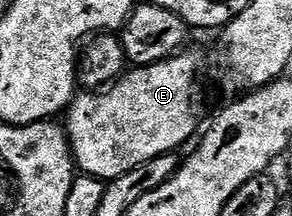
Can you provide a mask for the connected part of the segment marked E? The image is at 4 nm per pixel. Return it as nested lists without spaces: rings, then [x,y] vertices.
[[[192,52],[183,54],[175,54],[173,58],[166,62],[158,64],[150,64],[149,66],[137,66],[129,69],[124,77],[116,83],[115,86],[103,92],[80,92],[72,99],[71,106],[66,111],[66,133],[69,142],[72,143],[72,156],[81,171],[87,177],[98,178],[101,180],[111,180],[113,178],[121,178],[126,176],[126,172],[130,172],[134,168],[138,168],[142,164],[146,164],[150,160],[154,160],[163,154],[170,154],[179,151],[180,145],[191,136],[196,130],[196,97],[200,94],[200,62],[192,55]]]

